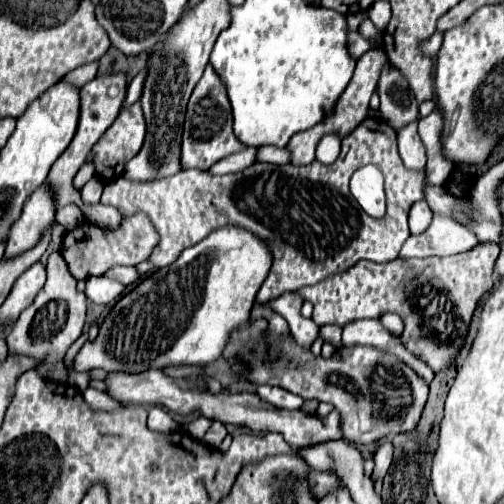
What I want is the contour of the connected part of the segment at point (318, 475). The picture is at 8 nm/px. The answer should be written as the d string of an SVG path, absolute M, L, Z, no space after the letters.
M314 469L308 471L308 485L316 501L320 501L322 497L328 497L328 493L334 493L334 489L344 487L340 477L336 477L334 471L314 471Z

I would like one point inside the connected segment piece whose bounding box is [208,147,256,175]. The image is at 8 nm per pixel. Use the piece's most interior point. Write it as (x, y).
(241, 160)

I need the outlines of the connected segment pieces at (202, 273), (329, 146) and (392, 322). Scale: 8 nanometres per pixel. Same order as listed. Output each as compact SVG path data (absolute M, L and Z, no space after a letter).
M224 227L210 233L194 247L184 249L178 259L166 267L140 277L140 281L124 293L110 313L100 323L94 341L86 341L74 359L76 371L88 371L100 367L104 371L142 373L146 369L164 369L168 365L208 365L222 357L230 333L248 321L254 297L264 283L272 265L268 247L240 227Z
M326 135L322 137L322 141L318 143L318 151L316 151L316 159L320 163L326 163L330 165L340 153L340 139L338 135Z
M394 313L382 315L380 321L382 321L382 325L386 325L386 329L390 329L390 333L396 333L396 335L402 333L402 319L398 315L394 315Z

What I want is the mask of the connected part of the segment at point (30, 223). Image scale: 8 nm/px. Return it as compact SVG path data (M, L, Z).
M44 183L38 187L32 197L26 201L20 219L14 223L10 237L6 241L6 253L4 259L12 259L22 255L24 251L32 249L40 239L42 233L52 225L56 207L50 197L50 189Z

